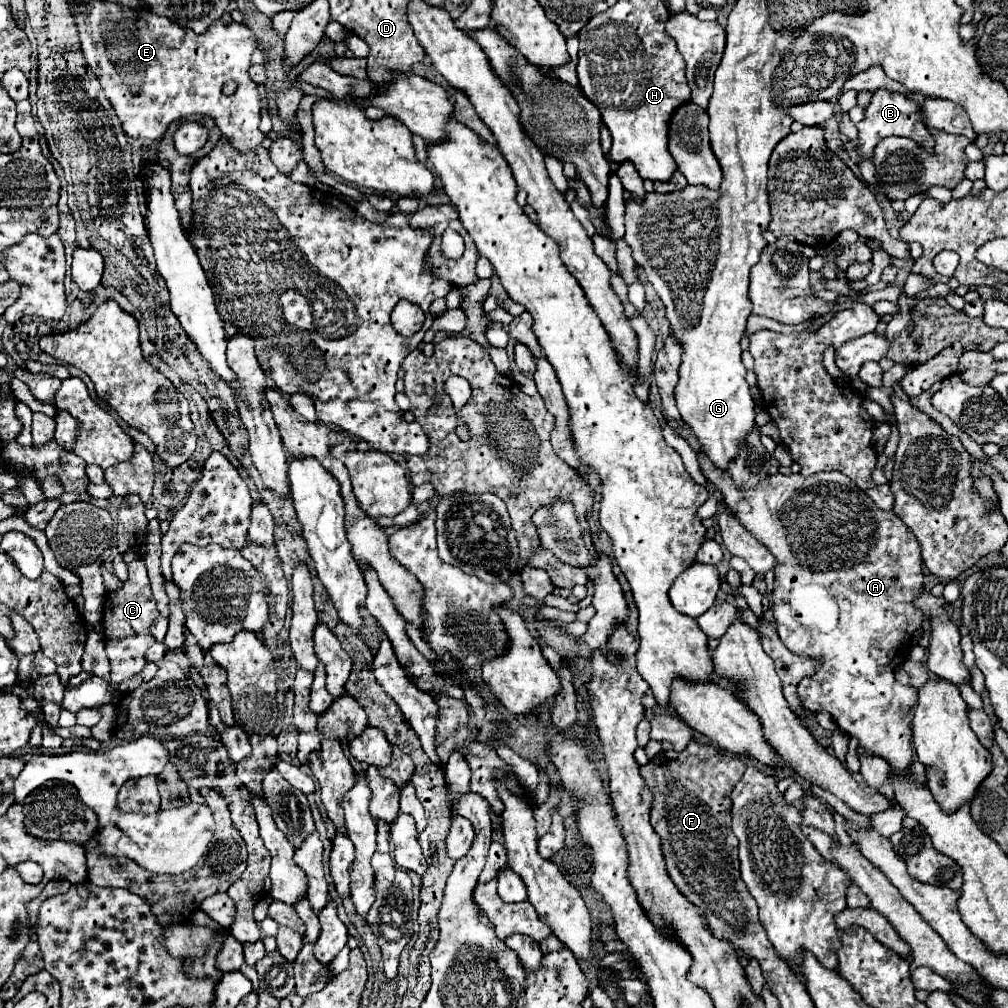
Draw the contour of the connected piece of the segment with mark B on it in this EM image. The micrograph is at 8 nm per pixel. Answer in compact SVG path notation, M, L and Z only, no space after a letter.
M880 89L872 95L872 101L870 105L864 109L864 119L856 125L858 127L858 137L856 137L856 143L854 141L848 141L842 145L842 149L848 153L848 157L858 165L862 159L874 159L874 147L884 139L884 137L892 137L892 135L898 135L898 137L908 137L908 139L914 139L920 147L924 147L926 151L934 151L934 137L930 135L928 127L924 125L922 117L920 117L920 105L914 103L912 99L908 99L906 95L902 93L892 93L892 91L886 91L886 89Z

